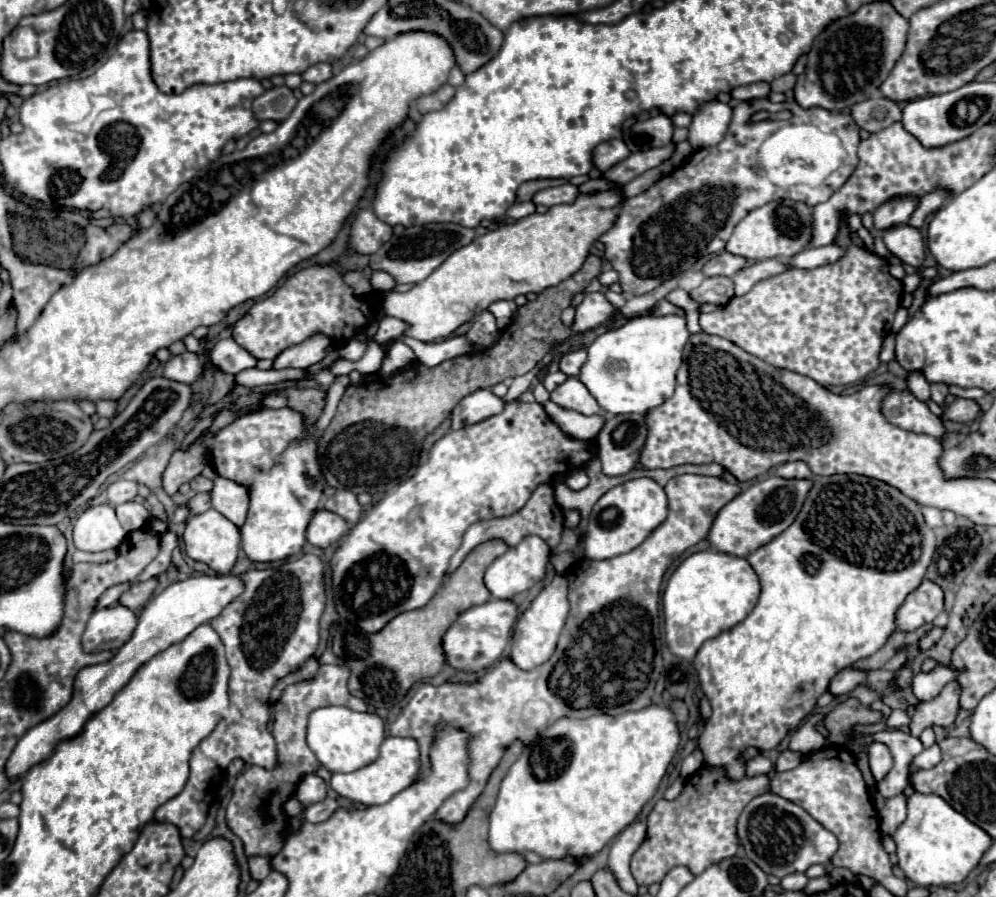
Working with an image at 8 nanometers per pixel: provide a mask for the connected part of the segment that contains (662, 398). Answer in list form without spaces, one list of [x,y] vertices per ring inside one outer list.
[[[636,316],[624,326],[600,334],[588,352],[588,362],[578,378],[610,414],[644,414],[664,404],[674,394],[676,372],[682,362],[682,350],[690,332],[686,318],[668,316]]]

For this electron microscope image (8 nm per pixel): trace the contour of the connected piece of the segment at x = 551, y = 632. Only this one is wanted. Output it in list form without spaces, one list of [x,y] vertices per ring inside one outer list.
[[[556,574],[550,584],[546,584],[540,594],[530,602],[530,606],[520,614],[516,626],[514,626],[514,642],[510,658],[520,670],[532,670],[546,662],[558,642],[560,630],[564,628],[564,622],[568,618],[570,602],[568,602],[568,582],[562,574]]]

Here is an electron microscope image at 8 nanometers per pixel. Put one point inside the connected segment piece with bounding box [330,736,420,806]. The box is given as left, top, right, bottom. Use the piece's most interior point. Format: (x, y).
(397, 767)

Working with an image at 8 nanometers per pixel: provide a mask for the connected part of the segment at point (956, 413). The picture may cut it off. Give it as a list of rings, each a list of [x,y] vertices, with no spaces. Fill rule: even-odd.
[[[958,398],[950,408],[944,410],[944,420],[954,420],[954,422],[972,422],[980,414],[980,404],[976,400],[966,400]]]

